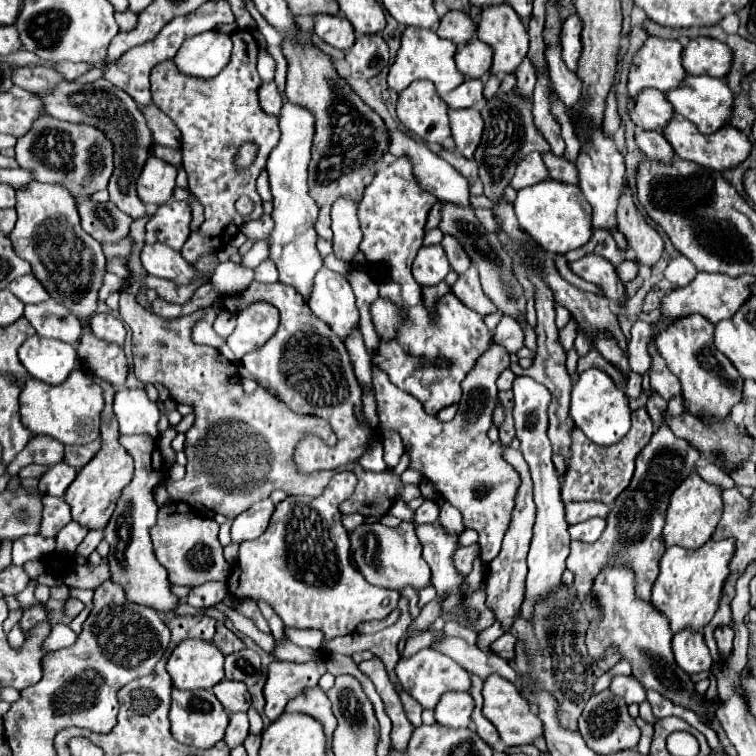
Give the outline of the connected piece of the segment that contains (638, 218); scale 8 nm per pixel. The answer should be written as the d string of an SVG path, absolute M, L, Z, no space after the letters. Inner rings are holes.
M625 190L625 194L621 194L619 198L617 224L619 232L625 234L631 250L635 250L637 264L645 264L651 268L663 254L663 240L657 230L649 226L647 220L639 214L629 190Z

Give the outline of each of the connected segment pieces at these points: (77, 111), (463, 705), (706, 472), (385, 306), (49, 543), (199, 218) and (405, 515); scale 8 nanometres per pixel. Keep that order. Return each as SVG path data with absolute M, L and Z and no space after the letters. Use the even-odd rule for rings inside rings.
M99 78L95 82L87 82L87 84L59 82L59 86L51 88L47 94L39 94L39 98L41 98L45 112L49 116L59 118L59 120L67 120L67 122L93 124L93 126L101 128L111 138L111 142L115 144L115 172L109 182L111 202L121 212L129 214L133 220L147 216L145 204L139 200L139 196L135 192L135 182L145 166L145 160L151 156L153 138L151 138L151 130L147 128L145 118L139 112L135 100L129 94L125 94L123 90L119 90L117 86L113 86L111 82L107 82L105 78Z
M447 692L435 706L435 718L449 728L467 728L471 724L473 698L469 692Z
M703 464L697 468L697 474L701 474L701 478L705 478L705 482L711 482L711 484L717 484L719 488L733 488L735 482L725 474L721 472L717 466L711 466L711 464Z
M377 298L377 302L371 304L371 316L373 316L373 324L381 340L395 338L397 328L401 324L401 312L395 304Z
M23 536L13 542L12 564L21 566L25 560L35 560L55 552L55 538L43 536Z
M191 200L191 208L193 208L193 220L191 220L191 232L199 230L199 226L203 224L203 206L199 204L199 200Z
M395 500L395 502L393 502L393 506L391 506L391 510L389 510L389 514L397 516L397 518L401 518L401 520L413 522L413 510L409 510L409 508L407 508L407 504L405 504L403 500Z

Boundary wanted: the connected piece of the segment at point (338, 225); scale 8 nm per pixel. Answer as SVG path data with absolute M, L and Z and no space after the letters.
M339 198L339 202L335 202L331 208L331 220L333 254L339 260L351 262L359 252L359 244L363 238L357 218L357 202L351 202L351 198Z

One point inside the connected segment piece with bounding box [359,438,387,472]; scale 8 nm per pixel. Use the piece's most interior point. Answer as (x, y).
(373, 460)

